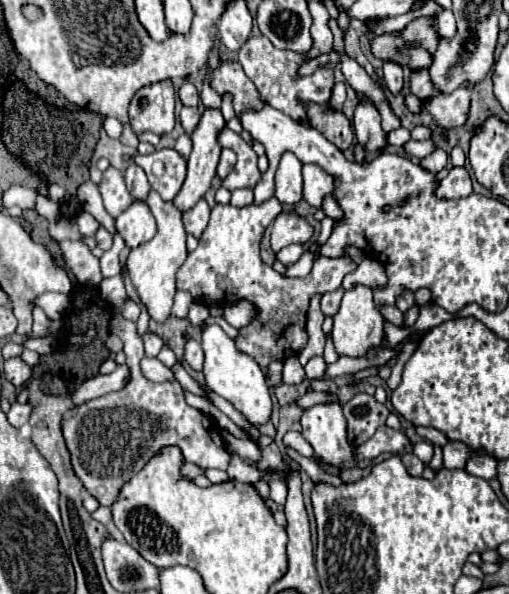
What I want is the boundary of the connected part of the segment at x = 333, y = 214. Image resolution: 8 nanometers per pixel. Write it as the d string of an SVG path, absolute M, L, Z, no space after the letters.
M326 197L324 199L324 203L322 203L322 211L334 221L334 223L338 223L338 219L342 219L342 209L338 207L338 203L334 203L334 197Z

